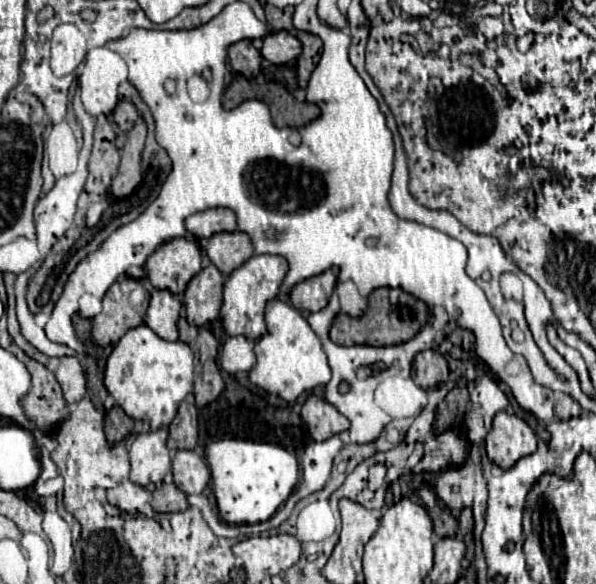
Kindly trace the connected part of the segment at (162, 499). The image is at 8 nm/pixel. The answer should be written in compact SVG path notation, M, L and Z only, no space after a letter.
M163 482L153 490L151 506L157 512L183 512L189 504L187 504L187 496L175 484Z

